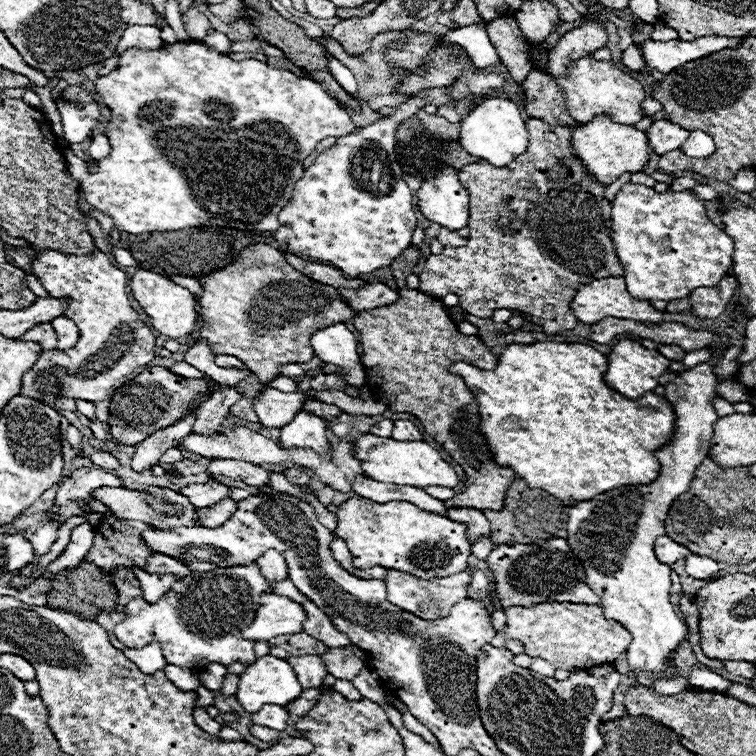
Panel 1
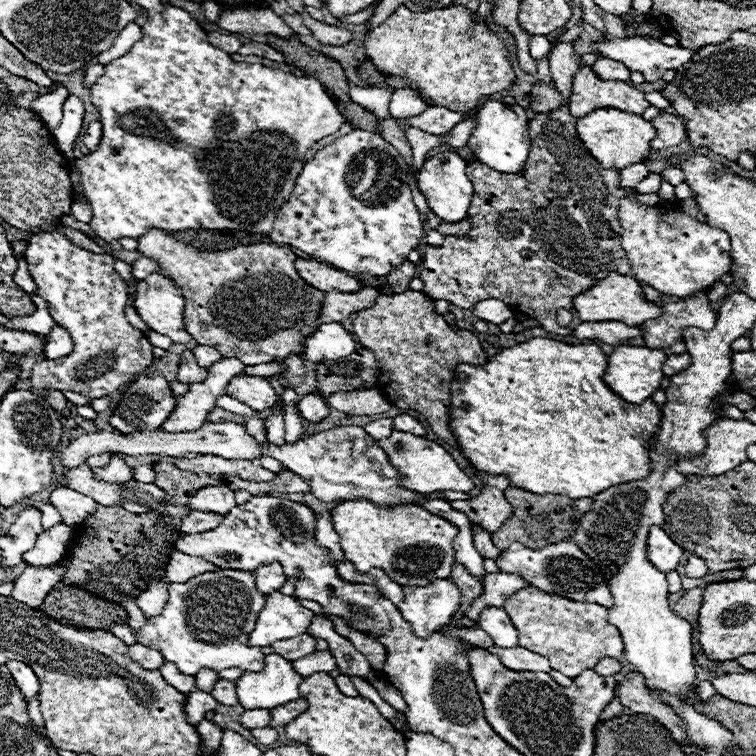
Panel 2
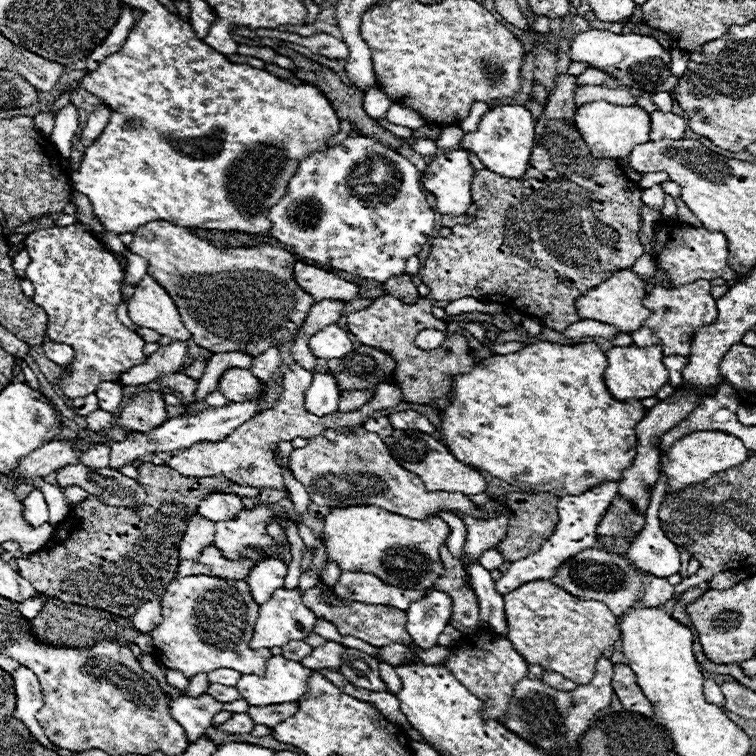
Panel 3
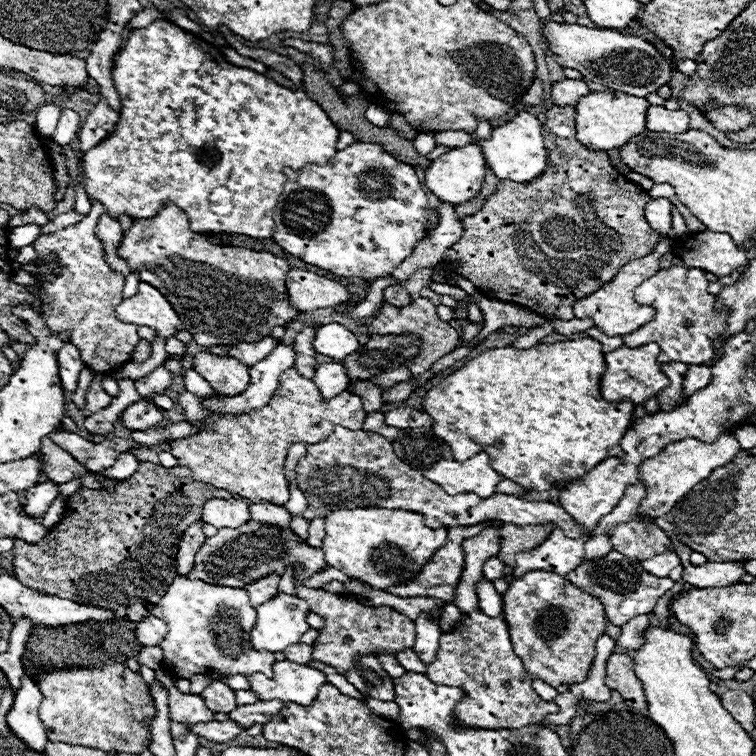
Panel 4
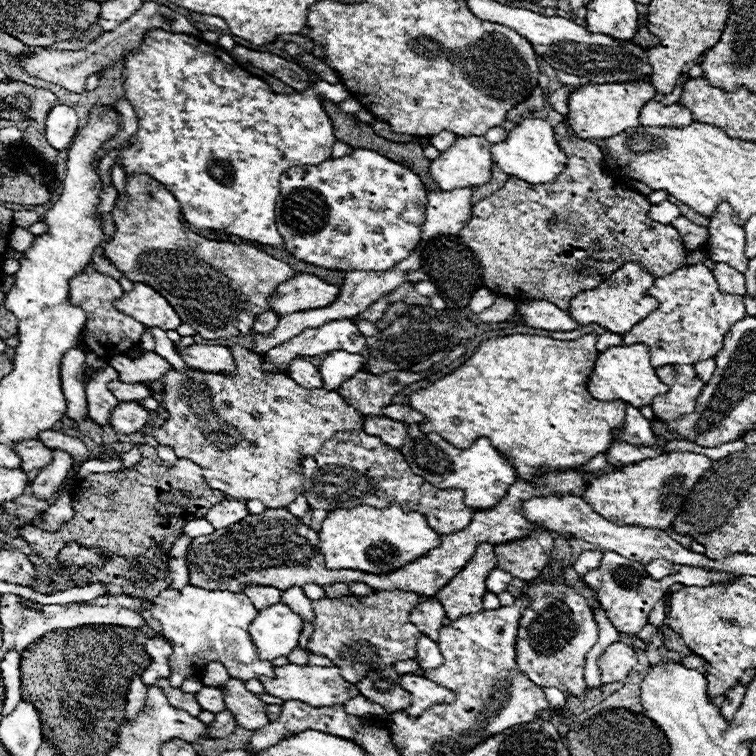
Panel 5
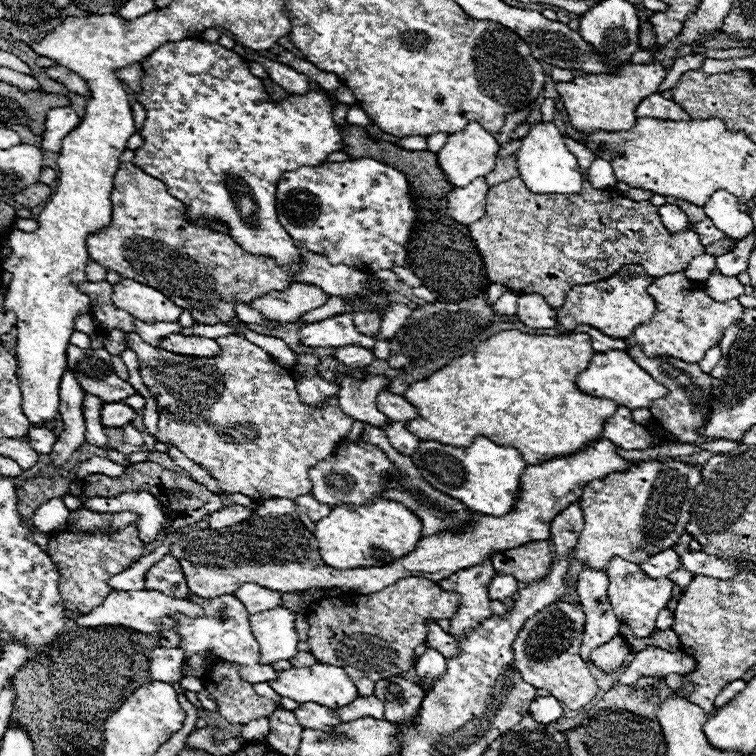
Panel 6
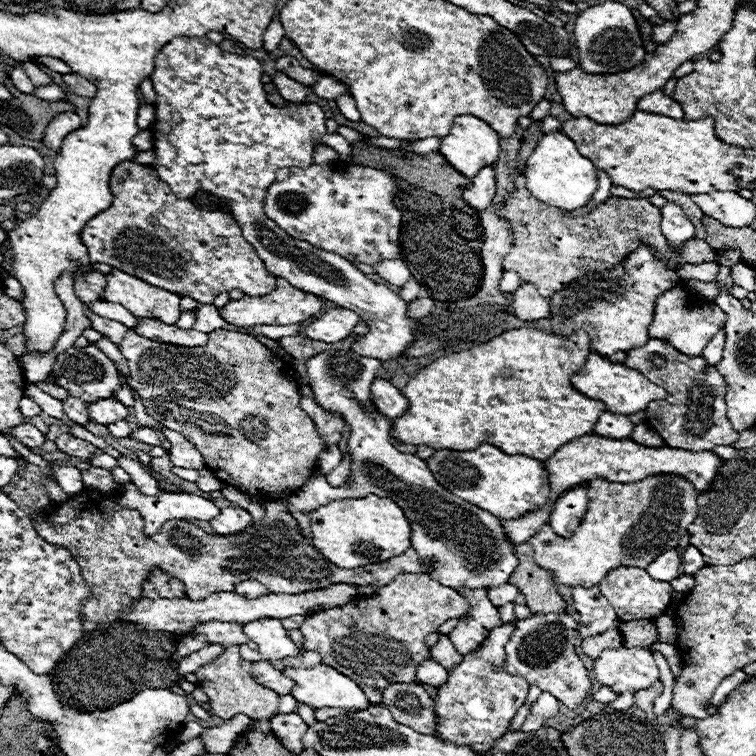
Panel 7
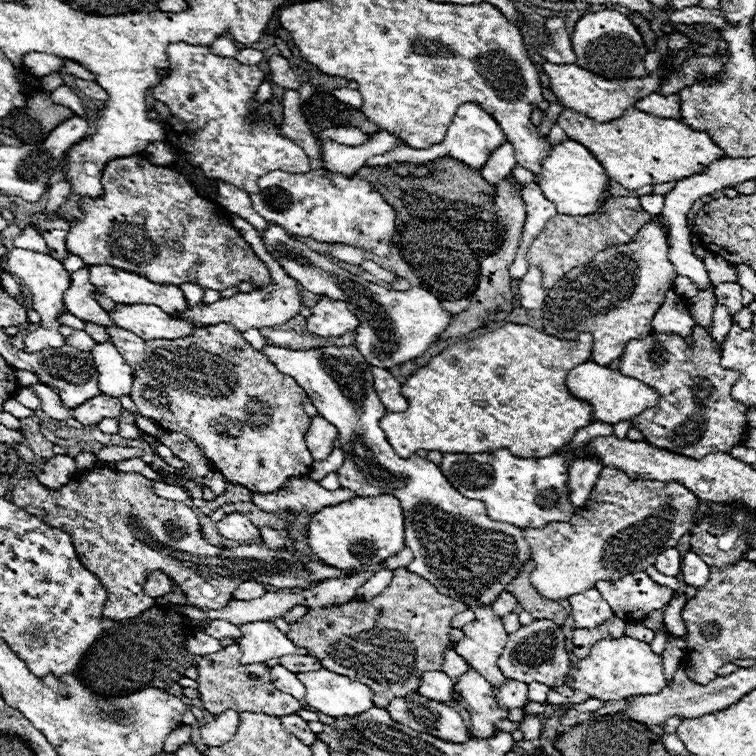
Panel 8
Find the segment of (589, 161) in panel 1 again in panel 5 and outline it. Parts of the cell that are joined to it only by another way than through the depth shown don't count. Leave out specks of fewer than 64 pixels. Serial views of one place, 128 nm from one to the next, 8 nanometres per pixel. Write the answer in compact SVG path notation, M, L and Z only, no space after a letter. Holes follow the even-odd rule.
M636 80L636 82L618 82L618 84L586 84L578 86L572 96L568 96L570 108L570 128L576 132L578 138L610 138L618 132L628 128L640 126L640 110L642 106L654 98L656 88L650 80Z

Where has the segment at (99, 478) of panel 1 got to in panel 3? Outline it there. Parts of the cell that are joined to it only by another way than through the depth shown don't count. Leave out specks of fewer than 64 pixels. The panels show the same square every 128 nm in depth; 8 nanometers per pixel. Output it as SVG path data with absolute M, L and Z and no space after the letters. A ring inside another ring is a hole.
M230 402L222 408L208 406L200 412L196 412L194 416L180 416L180 418L166 420L160 428L152 428L148 432L130 432L130 434L126 434L124 442L112 444L110 468L118 470L120 466L130 464L132 460L136 460L144 454L150 454L150 452L172 452L172 450L188 448L188 446L192 446L196 442L204 442L204 440L222 440L224 436L234 432L234 428L238 428L246 420L254 418L258 412L260 412L260 402Z

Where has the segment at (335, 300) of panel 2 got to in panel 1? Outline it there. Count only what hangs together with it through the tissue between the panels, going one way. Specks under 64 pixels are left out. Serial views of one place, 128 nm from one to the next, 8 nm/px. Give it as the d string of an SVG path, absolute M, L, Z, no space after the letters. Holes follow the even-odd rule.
M376 282L376 284L366 284L360 290L350 290L350 288L340 288L338 294L348 302L348 306L356 312L372 310L384 304L392 304L398 298L398 290L390 290L388 286Z

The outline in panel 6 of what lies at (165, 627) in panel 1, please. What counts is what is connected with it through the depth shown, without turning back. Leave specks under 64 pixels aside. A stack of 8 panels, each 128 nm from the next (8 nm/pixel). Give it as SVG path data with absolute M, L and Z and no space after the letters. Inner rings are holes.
M190 594L188 600L196 600L198 604L204 604L206 616L202 618L188 618L188 616L172 616L174 620L178 620L178 634L180 634L180 648L184 650L186 658L192 658L194 654L202 652L202 650L210 650L214 652L218 658L222 660L234 660L236 664L240 664L240 676L244 676L244 680L248 680L250 684L260 684L260 682L270 682L276 680L276 672L272 666L268 664L260 664L258 662L258 642L254 640L252 632L250 632L250 624L248 624L248 610L244 608L244 604L232 596L232 594L224 594L218 598L198 598L196 594ZM218 608L226 608L226 618L220 620L218 618Z

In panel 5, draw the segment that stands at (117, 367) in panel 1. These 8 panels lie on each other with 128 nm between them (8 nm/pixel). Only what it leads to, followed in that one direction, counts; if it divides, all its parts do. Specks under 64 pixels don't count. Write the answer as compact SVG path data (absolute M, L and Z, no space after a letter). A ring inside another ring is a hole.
M88 264L84 272L78 274L70 282L70 300L76 306L82 306L86 312L86 324L82 328L82 342L100 358L108 358L110 354L122 354L124 350L138 344L140 336L144 334L144 324L140 324L132 316L122 314L114 308L116 296L122 296L122 294L124 294L122 286L114 278L96 272L92 264Z

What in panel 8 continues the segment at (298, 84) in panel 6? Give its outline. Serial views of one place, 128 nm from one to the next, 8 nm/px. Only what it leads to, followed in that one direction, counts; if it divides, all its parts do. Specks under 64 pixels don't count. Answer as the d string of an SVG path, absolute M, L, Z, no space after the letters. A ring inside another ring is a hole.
M286 90L284 92L284 120L282 120L282 128L280 134L292 142L296 142L300 148L304 148L304 152L310 158L318 156L318 146L316 146L316 138L310 130L310 124L304 120L304 114L300 110L300 102L298 102L298 94L296 90Z

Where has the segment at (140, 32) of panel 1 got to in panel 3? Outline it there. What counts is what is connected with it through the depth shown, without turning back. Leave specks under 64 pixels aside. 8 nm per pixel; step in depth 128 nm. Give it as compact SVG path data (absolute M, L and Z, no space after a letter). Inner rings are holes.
M122 4L122 8L120 8L120 20L112 26L112 30L110 30L110 34L106 36L104 44L100 44L100 46L88 56L88 60L86 60L86 72L96 70L106 56L118 52L118 50L122 48L122 44L126 42L128 32L132 30L132 26L134 26L132 8L130 8L128 4Z

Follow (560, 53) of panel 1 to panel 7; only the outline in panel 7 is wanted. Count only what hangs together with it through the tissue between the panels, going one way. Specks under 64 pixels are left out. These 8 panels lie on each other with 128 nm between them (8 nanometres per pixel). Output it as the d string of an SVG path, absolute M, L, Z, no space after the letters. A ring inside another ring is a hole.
M516 178L516 192L506 200L502 216L514 228L514 248L504 260L506 270L516 270L522 282L536 284L538 292L550 298L554 292L566 288L574 278L588 270L606 270L634 250L640 240L652 244L668 268L674 268L670 246L660 232L660 210L646 198L608 198L594 212L578 218L562 216L558 208L536 200L526 188L526 178ZM692 238L688 244L684 244L682 258L692 264L706 264L706 262L716 262L716 252L704 240Z

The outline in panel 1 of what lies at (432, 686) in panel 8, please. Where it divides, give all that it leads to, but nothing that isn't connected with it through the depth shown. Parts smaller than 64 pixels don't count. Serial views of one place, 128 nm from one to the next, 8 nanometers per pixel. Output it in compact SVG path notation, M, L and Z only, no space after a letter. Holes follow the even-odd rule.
M388 570L388 578L386 578L386 588L388 588L388 600L392 604L396 604L398 608L404 608L406 612L422 618L422 620L436 620L436 618L444 618L448 616L452 604L456 604L458 600L466 598L466 588L470 584L470 570L462 570L458 574L446 576L446 578L436 578L436 580L420 580L414 576L408 576L404 572L396 572L396 570Z

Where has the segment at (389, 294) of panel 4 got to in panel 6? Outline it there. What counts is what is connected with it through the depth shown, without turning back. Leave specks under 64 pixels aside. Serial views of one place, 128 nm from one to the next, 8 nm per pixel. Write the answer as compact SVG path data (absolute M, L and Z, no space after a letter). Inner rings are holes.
M370 310L356 312L354 314L354 324L356 324L356 330L360 334L374 338L380 332L380 314L378 312L370 312Z

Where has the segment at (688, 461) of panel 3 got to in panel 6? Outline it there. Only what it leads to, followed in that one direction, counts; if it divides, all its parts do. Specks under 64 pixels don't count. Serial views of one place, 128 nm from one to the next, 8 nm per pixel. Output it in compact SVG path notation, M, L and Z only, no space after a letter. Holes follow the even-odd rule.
M674 458L638 462L628 472L594 480L582 494L584 528L570 558L592 570L606 570L614 556L642 564L648 556L672 548L686 532L694 490L700 480L698 466Z

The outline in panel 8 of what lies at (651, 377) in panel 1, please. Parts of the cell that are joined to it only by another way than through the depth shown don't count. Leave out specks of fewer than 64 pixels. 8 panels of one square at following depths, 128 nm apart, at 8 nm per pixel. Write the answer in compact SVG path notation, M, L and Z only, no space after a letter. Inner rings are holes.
M588 360L588 362L576 366L572 372L568 372L566 386L574 398L588 402L588 406L592 408L592 422L604 422L604 424L626 422L626 420L632 420L634 416L642 414L646 408L656 406L656 402L658 402L658 394L652 388L648 388L646 384L642 384L640 380L628 378L628 376L624 376L616 370L610 370L606 366L600 366L592 360Z

